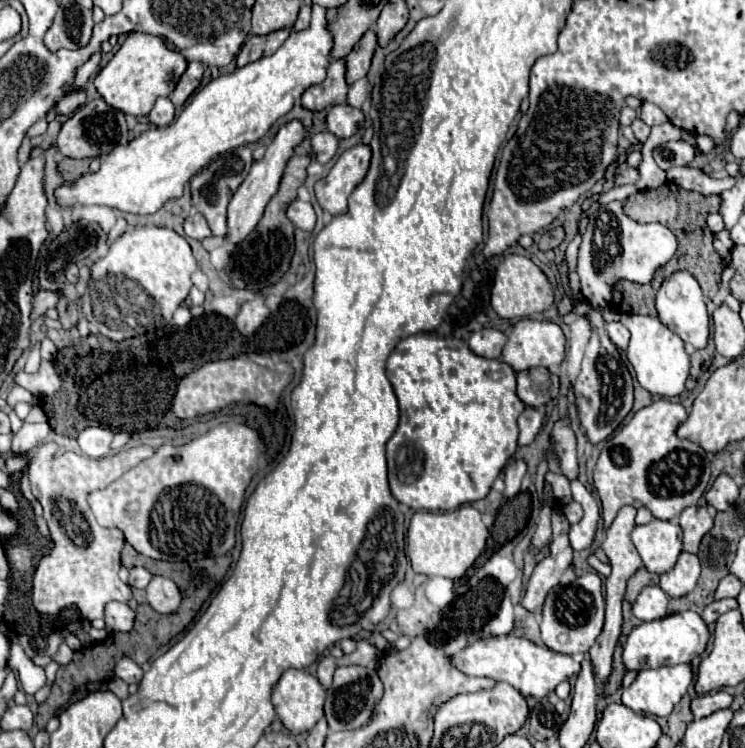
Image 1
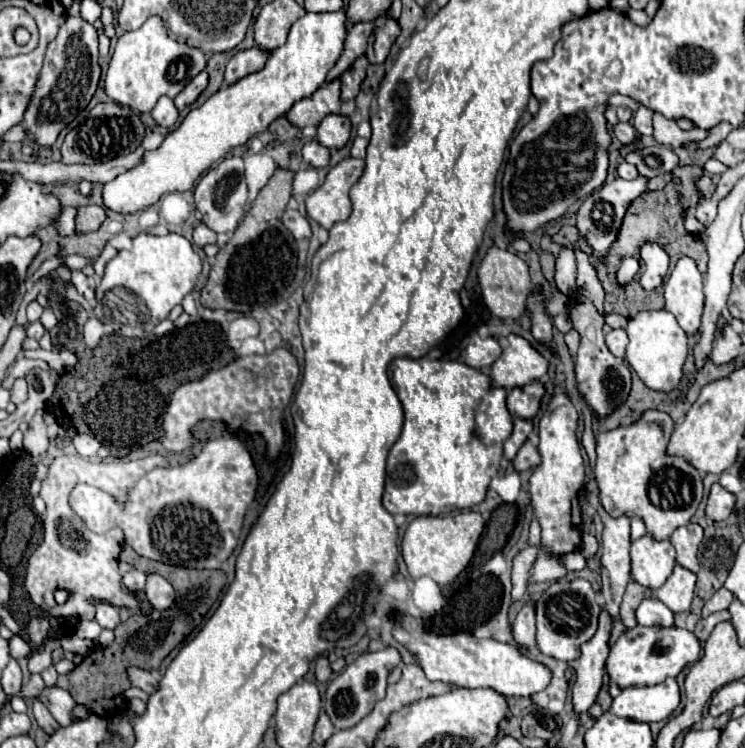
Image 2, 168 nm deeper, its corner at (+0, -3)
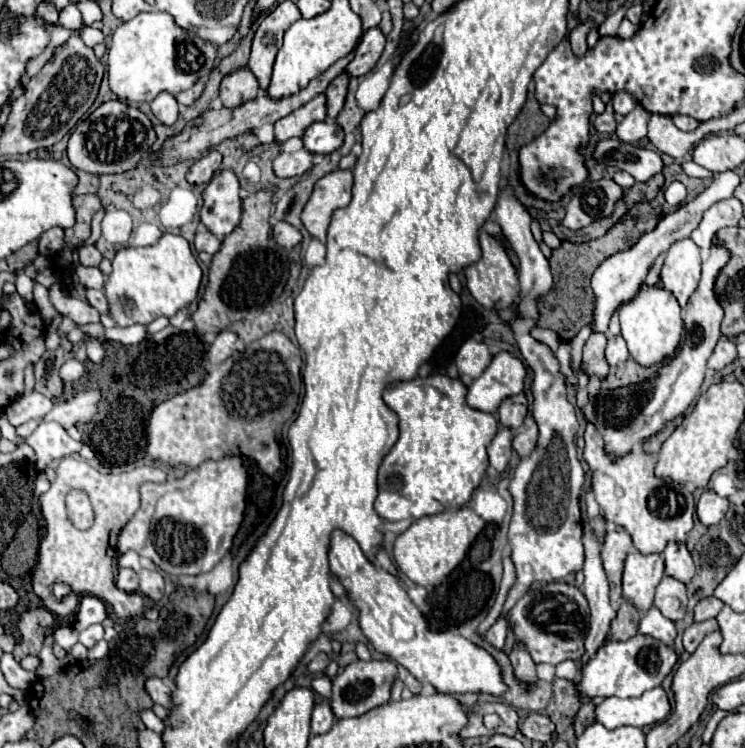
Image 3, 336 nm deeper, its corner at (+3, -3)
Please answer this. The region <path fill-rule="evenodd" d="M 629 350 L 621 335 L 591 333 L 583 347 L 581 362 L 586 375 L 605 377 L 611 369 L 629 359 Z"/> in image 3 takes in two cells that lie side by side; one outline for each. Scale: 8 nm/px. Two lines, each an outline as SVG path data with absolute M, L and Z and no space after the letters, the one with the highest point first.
M591 333L583 347L581 362L586 375L605 377L610 369L605 359L607 335L605 333Z
M621 335L607 336L607 345L605 349L605 359L609 364L609 369L614 369L625 360L629 359L629 350L627 349L626 342Z

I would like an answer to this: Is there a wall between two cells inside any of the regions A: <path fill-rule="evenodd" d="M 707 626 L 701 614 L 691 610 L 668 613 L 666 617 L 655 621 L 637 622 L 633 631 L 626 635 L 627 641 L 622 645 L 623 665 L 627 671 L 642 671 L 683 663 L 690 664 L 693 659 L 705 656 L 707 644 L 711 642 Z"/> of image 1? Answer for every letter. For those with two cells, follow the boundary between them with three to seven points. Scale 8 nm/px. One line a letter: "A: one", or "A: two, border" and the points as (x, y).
A: one

